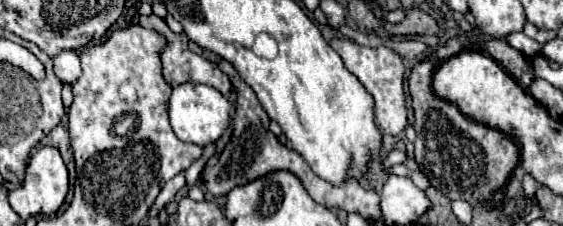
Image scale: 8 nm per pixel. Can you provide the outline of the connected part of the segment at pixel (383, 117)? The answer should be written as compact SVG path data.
M334 38L332 48L344 60L344 66L358 76L358 80L366 86L366 90L374 96L376 102L376 120L384 134L400 134L408 126L408 110L406 110L406 96L404 96L404 64L400 54L390 48L370 48L358 46L350 38Z

